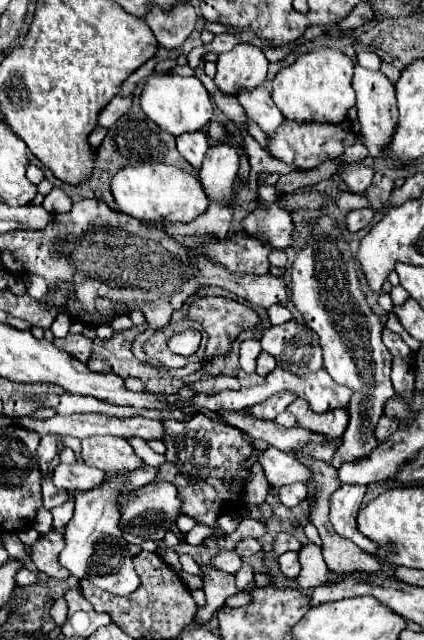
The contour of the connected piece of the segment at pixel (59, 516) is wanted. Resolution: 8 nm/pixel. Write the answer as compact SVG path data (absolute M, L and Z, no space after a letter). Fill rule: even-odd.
M68 500L66 504L52 508L54 528L56 528L56 530L64 530L64 526L68 524L68 520L72 518L72 512L74 512L74 500Z

